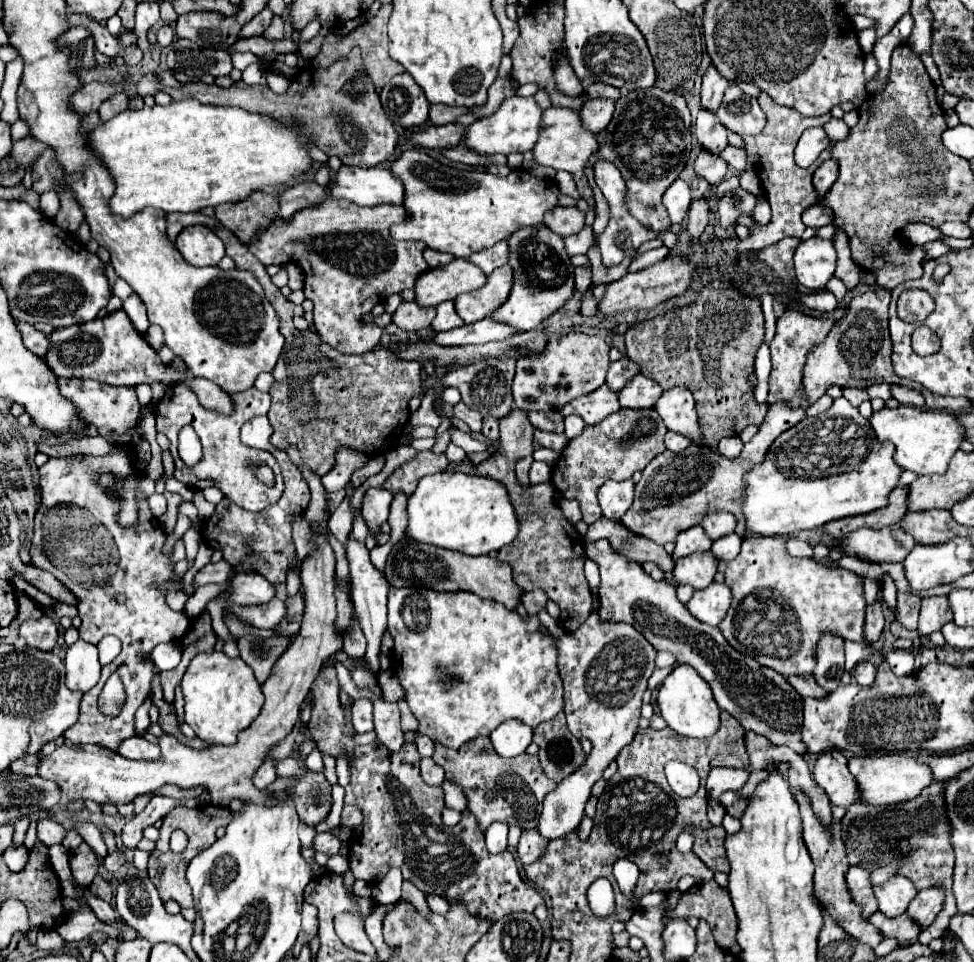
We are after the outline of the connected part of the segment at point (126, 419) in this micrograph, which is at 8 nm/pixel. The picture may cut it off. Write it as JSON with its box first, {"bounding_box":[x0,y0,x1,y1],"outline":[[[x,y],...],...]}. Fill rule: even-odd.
{"bounding_box":[58,378,140,436],"outline":[[[58,378],[60,392],[68,400],[72,400],[78,408],[80,414],[84,416],[86,422],[94,424],[100,432],[100,436],[106,436],[110,432],[114,434],[124,434],[128,428],[134,428],[138,422],[140,414],[140,402],[136,398],[136,390],[130,386],[108,386],[96,380],[62,380]]]}

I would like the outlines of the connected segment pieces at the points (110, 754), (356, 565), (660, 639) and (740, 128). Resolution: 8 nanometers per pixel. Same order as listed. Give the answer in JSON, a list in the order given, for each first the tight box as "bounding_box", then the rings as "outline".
[{"bounding_box":[38,532,342,808],"outline":[[[314,532],[310,536],[314,550],[302,562],[302,586],[304,586],[304,616],[300,632],[292,638],[288,650],[278,658],[272,668],[270,678],[262,684],[264,706],[258,718],[238,734],[238,742],[234,746],[208,746],[204,750],[194,750],[184,746],[174,736],[164,734],[160,738],[162,756],[158,760],[128,760],[114,750],[102,748],[98,744],[78,744],[78,746],[58,746],[48,758],[40,758],[38,776],[46,780],[54,780],[68,800],[94,800],[96,804],[128,804],[136,796],[152,794],[164,784],[174,784],[178,788],[194,788],[204,786],[212,794],[212,804],[228,808],[232,798],[250,800],[256,804],[270,804],[270,796],[252,786],[250,776],[262,766],[264,754],[278,744],[294,726],[300,704],[304,702],[312,682],[316,680],[324,660],[342,650],[342,636],[336,630],[336,556],[324,532]]]},{"bounding_box":[346,538,388,676],"outline":[[[348,538],[348,546],[346,546],[346,558],[350,564],[350,578],[352,578],[352,600],[354,600],[354,608],[362,626],[362,632],[368,640],[368,650],[366,650],[366,662],[370,664],[374,676],[378,676],[378,652],[380,652],[380,638],[386,632],[386,598],[388,598],[388,582],[384,578],[384,574],[380,570],[374,568],[374,564],[370,562],[368,556],[368,548],[364,546],[364,542],[356,542],[352,538]]]},{"bounding_box":[586,540,806,754],"outline":[[[608,540],[588,542],[586,556],[600,566],[598,616],[602,622],[632,624],[658,652],[670,652],[678,664],[692,666],[710,684],[720,710],[732,714],[744,730],[762,734],[772,744],[786,744],[794,752],[806,754],[806,746],[800,738],[802,698],[784,676],[736,652],[718,628],[698,622],[684,608],[672,584],[666,584],[666,580],[652,580],[638,562],[628,562],[624,556],[616,554]]]},{"bounding_box":[718,86,766,136],"outline":[[[730,86],[718,108],[720,122],[740,136],[756,136],[766,124],[766,114],[758,106],[756,98],[746,96],[738,86]]]}]

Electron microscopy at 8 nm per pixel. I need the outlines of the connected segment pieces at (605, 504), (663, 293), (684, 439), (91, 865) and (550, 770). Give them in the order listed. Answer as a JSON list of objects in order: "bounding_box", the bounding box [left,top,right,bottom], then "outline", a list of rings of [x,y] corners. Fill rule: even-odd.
[{"bounding_box":[598,480,634,520],"outline":[[[606,480],[606,484],[602,484],[602,488],[598,490],[598,502],[602,514],[610,520],[620,520],[632,504],[632,490],[634,490],[632,480],[624,480],[624,482]]]},{"bounding_box":[598,256,696,314],"outline":[[[670,256],[666,260],[660,260],[658,264],[642,270],[642,272],[626,274],[622,280],[610,282],[606,286],[606,292],[598,304],[598,312],[600,314],[616,314],[616,312],[624,312],[630,308],[654,308],[660,302],[664,302],[666,298],[682,294],[692,280],[694,268],[696,268],[694,264],[688,264],[676,256]]]},{"bounding_box":[666,432,690,452],"outline":[[[668,432],[666,434],[666,448],[668,450],[672,450],[672,452],[680,452],[680,450],[684,450],[686,446],[690,446],[690,438],[688,436],[682,436],[682,434],[678,434],[678,432]]]},{"bounding_box":[70,842,98,888],"outline":[[[82,842],[76,850],[70,852],[70,868],[72,868],[74,880],[84,888],[98,874],[98,858],[86,842]]]},{"bounding_box":[534,712,586,784],"outline":[[[560,712],[554,720],[538,724],[534,728],[534,742],[540,746],[538,758],[542,770],[556,784],[560,784],[572,772],[576,772],[586,760],[578,738],[574,738],[566,728],[564,712]]]}]

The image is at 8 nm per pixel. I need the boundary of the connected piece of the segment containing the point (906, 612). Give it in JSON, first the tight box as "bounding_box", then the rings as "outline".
{"bounding_box":[894,594,922,630],"outline":[[[898,594],[898,604],[896,604],[894,616],[904,628],[916,630],[920,602],[922,602],[922,598],[918,594]]]}

